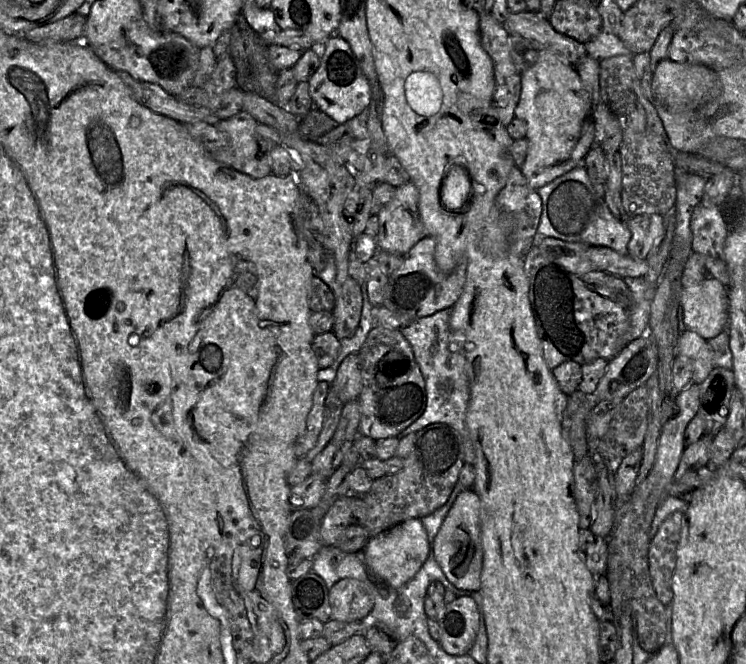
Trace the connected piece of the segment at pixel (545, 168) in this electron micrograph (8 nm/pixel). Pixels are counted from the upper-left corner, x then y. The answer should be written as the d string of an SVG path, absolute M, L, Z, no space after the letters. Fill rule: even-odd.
M540 50L536 63L521 73L521 93L514 111L515 117L526 123L528 150L521 172L532 189L537 190L582 164L590 148L598 145L593 110L575 67L559 52Z

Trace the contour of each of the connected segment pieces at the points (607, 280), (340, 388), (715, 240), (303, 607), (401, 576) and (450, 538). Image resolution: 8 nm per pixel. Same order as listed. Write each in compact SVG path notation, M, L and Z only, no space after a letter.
M594 270L580 277L582 281L598 294L611 299L626 310L633 305L631 291L624 280L603 271Z
M350 354L342 361L332 383L332 389L343 404L358 400L362 389L358 354Z
M702 200L693 210L690 222L693 252L722 257L729 224L720 206Z
M310 571L299 579L291 580L291 592L300 622L317 619L324 624L330 620L329 589L319 575Z
M412 518L371 537L362 551L362 558L373 578L392 588L399 588L415 576L429 553L430 543L421 519Z
M473 489L460 493L447 513L437 532L432 553L446 578L457 589L480 591L483 567L483 549L481 542L481 500Z

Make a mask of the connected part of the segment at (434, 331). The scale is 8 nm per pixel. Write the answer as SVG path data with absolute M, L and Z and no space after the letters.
M443 309L409 323L400 329L401 334L412 348L425 381L426 407L422 415L397 437L401 439L433 423L445 423L456 432L463 444L464 463L473 464L474 466L476 454L466 425L466 412L470 398L466 360L464 353L450 351L450 336L452 334L449 324L450 313L451 309Z

